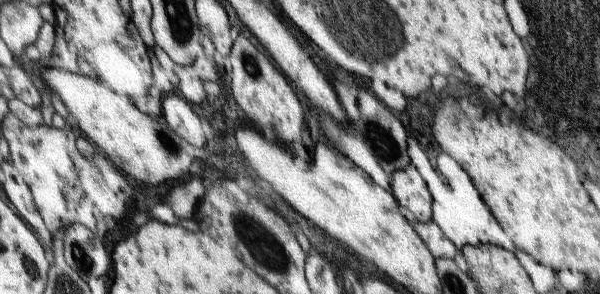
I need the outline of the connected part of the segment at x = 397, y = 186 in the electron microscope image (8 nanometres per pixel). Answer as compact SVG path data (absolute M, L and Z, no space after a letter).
M412 164L395 171L391 176L391 184L398 205L411 212L417 222L426 223L433 219L432 196L427 190L427 183Z

